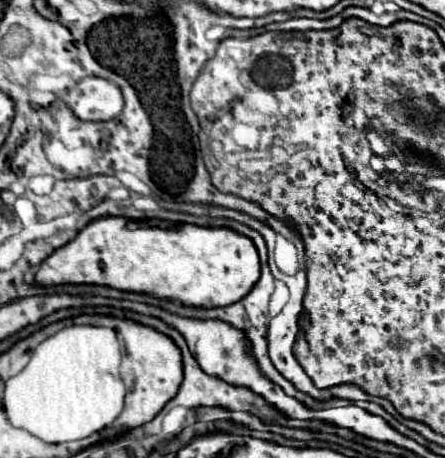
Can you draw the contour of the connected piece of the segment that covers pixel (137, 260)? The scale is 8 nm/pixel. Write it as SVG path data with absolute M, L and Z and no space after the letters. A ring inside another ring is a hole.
M103 216L97 220L91 220L77 236L75 240L71 240L69 244L57 248L47 260L41 262L37 274L35 274L35 282L41 286L53 286L53 284L101 284L101 286L111 286L117 290L125 290L125 292L145 292L145 294L153 294L157 298L171 298L171 300L179 300L185 306L229 306L231 302L239 302L239 298L243 298L243 294L247 294L251 290L251 286L255 286L255 282L259 280L259 270L261 270L261 262L259 262L259 254L255 244L251 242L251 238L229 230L229 228L203 228L203 226L195 226L195 224L179 224L179 226L163 226L163 224L151 224L151 222L141 222L141 220L127 220L123 216ZM71 276L75 276L75 282L67 282Z

